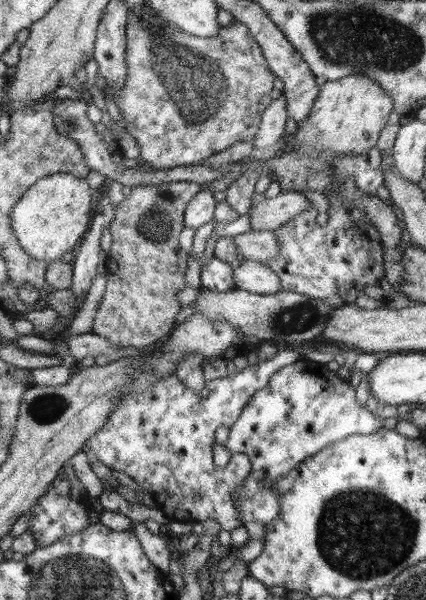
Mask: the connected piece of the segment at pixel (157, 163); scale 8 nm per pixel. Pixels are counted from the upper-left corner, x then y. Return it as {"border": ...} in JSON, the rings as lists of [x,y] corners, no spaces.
{"border":[[[134,14],[129,16],[128,26],[126,26],[127,47],[125,63],[127,64],[127,73],[125,76],[125,84],[117,90],[117,94],[113,94],[113,100],[119,107],[119,110],[126,119],[127,132],[135,138],[138,148],[140,148],[140,161],[144,167],[155,169],[171,169],[185,165],[202,165],[210,156],[214,156],[220,152],[224,152],[228,147],[231,147],[236,142],[250,142],[254,140],[259,129],[261,116],[266,107],[273,100],[270,97],[270,92],[274,88],[273,82],[276,80],[276,75],[268,66],[267,60],[262,54],[262,49],[254,40],[249,30],[240,22],[234,21],[234,40],[204,40],[202,37],[188,34],[178,27],[170,23],[160,22],[158,26],[154,26],[148,20],[142,20],[140,16]]]}

